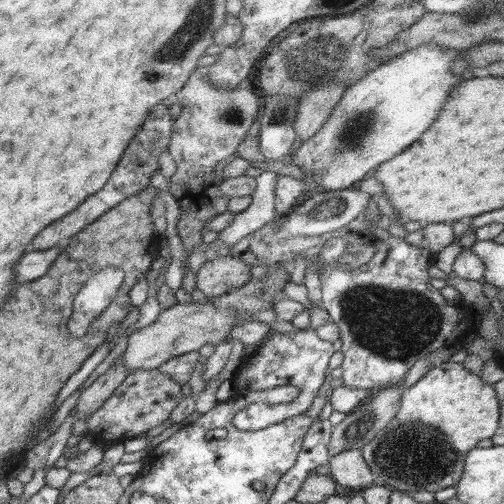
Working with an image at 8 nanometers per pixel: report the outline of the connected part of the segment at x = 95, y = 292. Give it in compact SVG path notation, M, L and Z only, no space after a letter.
M106 267L91 275L75 293L72 314L67 320L67 333L79 338L87 333L91 321L110 305L123 280L123 271Z

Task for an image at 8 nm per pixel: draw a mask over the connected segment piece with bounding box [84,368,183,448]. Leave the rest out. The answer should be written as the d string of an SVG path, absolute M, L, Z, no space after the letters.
M156 368L131 371L97 410L84 416L87 424L86 435L93 444L98 442L103 448L123 443L163 424L182 397L181 385Z

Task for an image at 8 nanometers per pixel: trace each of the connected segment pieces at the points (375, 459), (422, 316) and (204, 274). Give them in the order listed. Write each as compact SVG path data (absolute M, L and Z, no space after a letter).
M446 361L430 369L401 393L397 414L383 430L362 446L362 458L369 471L389 489L412 494L418 490L437 492L455 486L462 476L466 454L485 438L499 432L499 407L494 387L481 380L479 375L463 368L461 363Z
M390 236L387 240L376 240L374 254L368 264L353 270L337 266L344 248L345 243L339 237L333 237L321 246L319 257L321 257L322 269L318 275L321 306L326 310L330 321L339 329L339 340L342 342L340 386L373 390L385 385L399 384L415 360L439 348L448 347L454 343L455 338L463 336L473 327L474 317L471 317L469 322L465 320L472 315L472 312L445 300L439 293L439 289L435 289L429 283L427 269L432 266L434 255L426 245L417 248L407 244L405 239L395 238L395 236Z
M230 255L206 261L195 274L196 289L206 297L227 294L251 280L250 267Z

